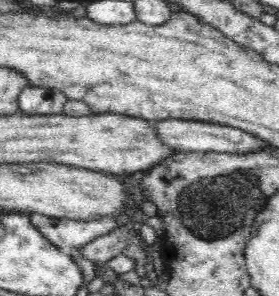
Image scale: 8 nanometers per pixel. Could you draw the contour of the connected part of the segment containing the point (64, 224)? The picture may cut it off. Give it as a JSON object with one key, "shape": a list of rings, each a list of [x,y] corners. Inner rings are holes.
{"shape":[[[35,212],[28,213],[28,216],[43,237],[58,248],[81,248],[88,241],[101,237],[120,225],[115,217],[99,217],[91,221],[81,221],[65,217],[47,217]]]}

